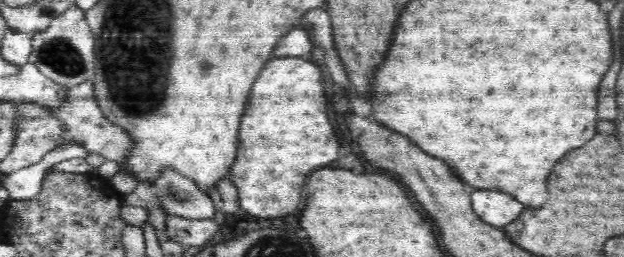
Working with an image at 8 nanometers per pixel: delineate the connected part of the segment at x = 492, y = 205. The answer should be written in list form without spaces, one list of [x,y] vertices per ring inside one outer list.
[[[475,189],[471,193],[471,207],[485,223],[503,229],[508,223],[519,217],[523,205],[503,191]]]

